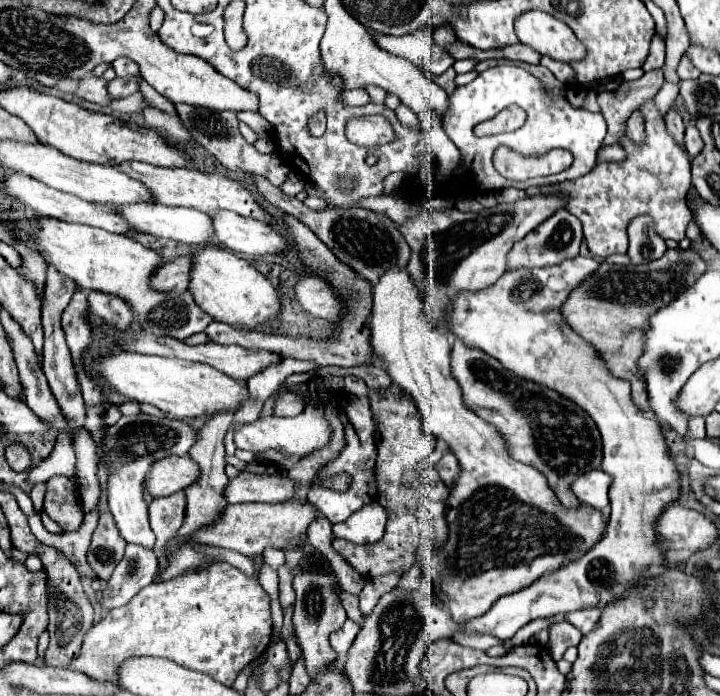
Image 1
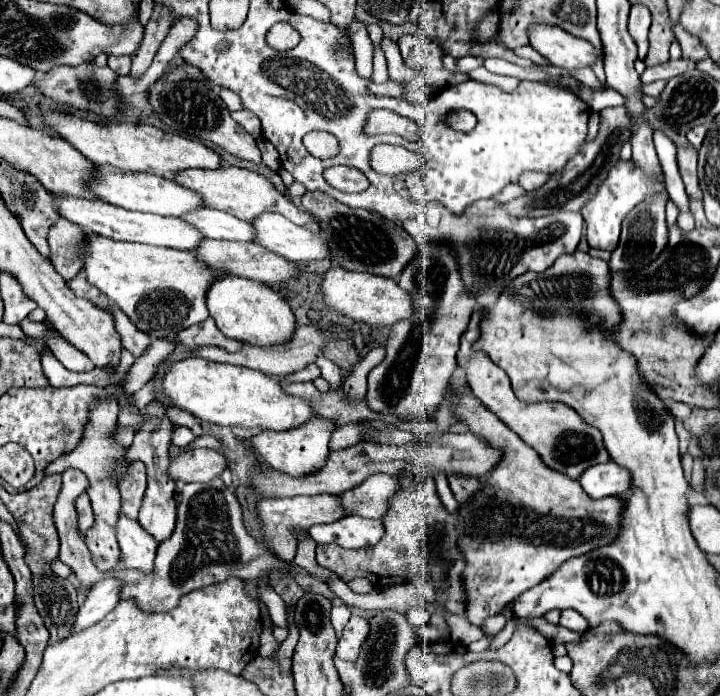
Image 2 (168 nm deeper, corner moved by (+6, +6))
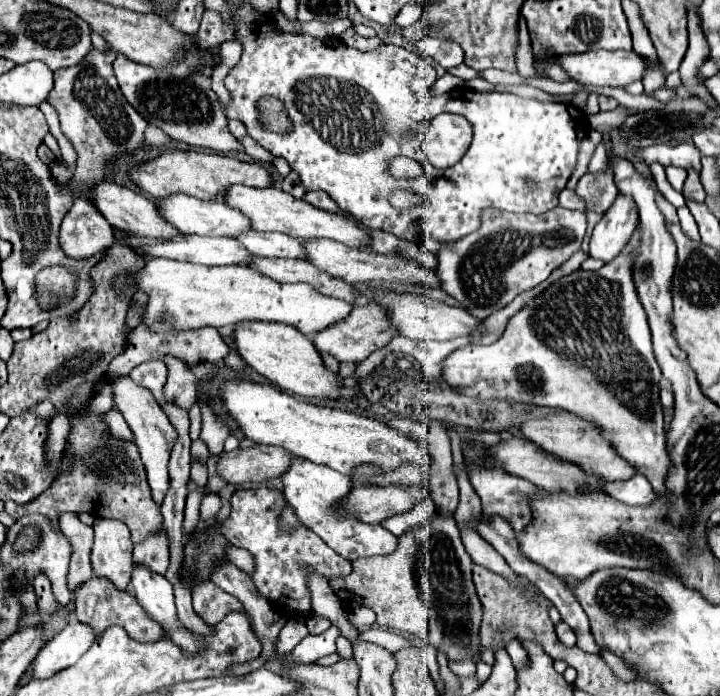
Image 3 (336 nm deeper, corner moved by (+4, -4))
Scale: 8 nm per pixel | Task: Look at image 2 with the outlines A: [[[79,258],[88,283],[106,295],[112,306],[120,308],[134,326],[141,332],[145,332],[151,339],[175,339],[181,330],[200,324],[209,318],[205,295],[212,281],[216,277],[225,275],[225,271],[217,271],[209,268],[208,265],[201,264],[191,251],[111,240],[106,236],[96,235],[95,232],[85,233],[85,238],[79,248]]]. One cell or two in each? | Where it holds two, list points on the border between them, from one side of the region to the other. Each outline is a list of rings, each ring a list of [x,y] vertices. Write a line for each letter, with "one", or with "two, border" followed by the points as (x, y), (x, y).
A: one

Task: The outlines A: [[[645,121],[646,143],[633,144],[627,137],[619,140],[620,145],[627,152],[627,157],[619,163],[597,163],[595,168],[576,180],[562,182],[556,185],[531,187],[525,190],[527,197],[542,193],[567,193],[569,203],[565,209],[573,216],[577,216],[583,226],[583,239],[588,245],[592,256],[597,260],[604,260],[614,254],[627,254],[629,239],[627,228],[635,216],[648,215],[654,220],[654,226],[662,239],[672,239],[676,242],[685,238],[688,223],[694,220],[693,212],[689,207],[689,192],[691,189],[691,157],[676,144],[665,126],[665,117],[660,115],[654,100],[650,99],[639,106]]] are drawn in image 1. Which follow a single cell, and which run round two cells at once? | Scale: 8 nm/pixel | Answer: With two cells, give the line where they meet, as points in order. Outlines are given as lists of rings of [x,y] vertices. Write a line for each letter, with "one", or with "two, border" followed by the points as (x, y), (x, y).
A: one

